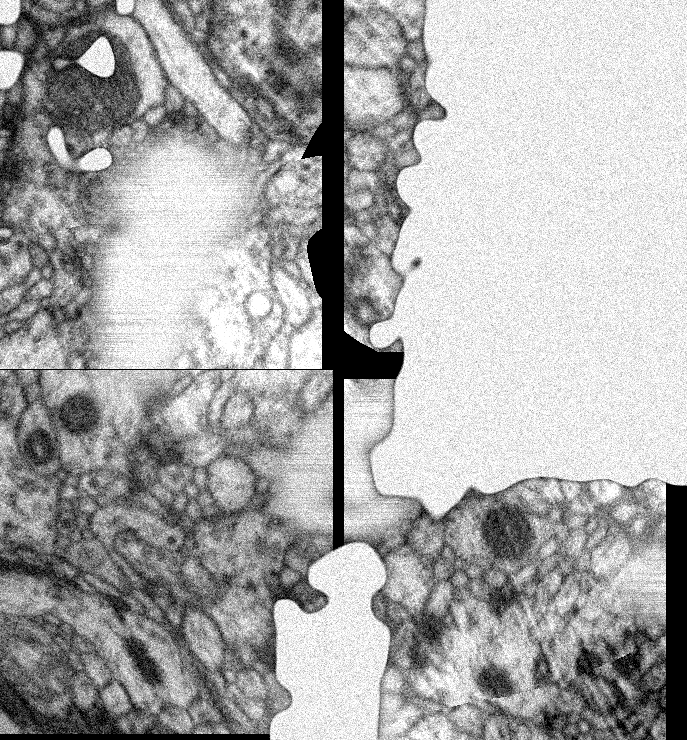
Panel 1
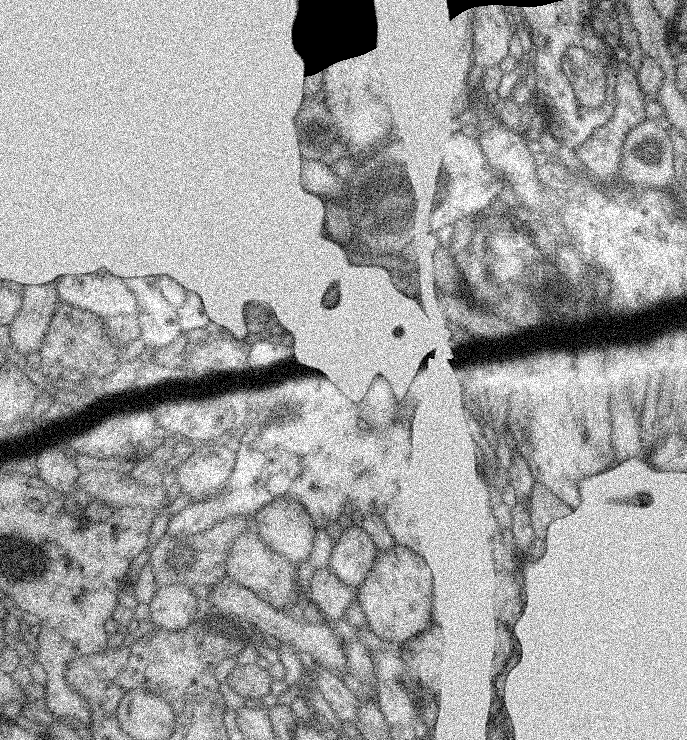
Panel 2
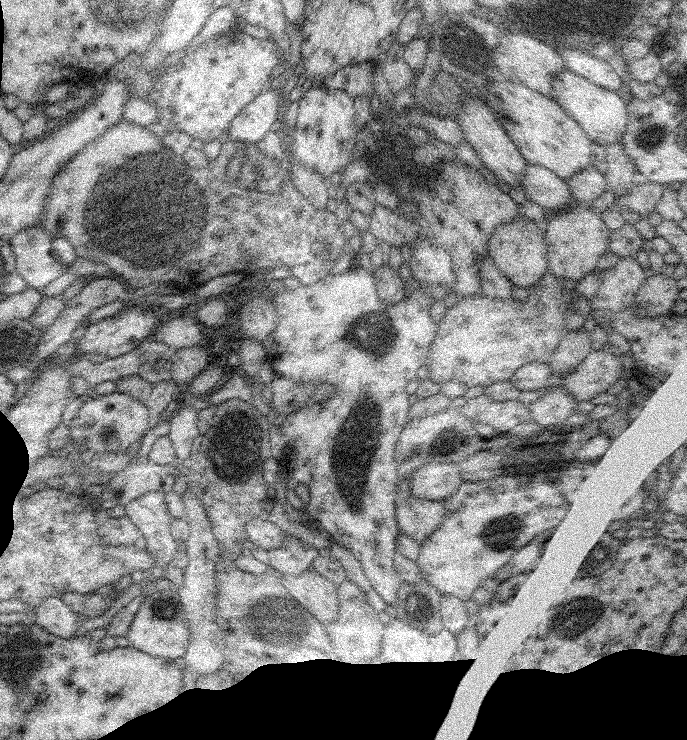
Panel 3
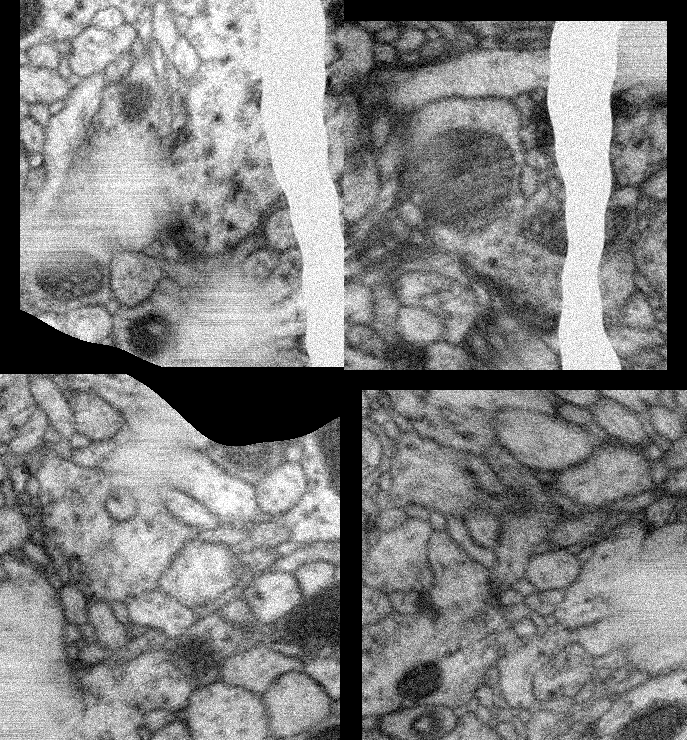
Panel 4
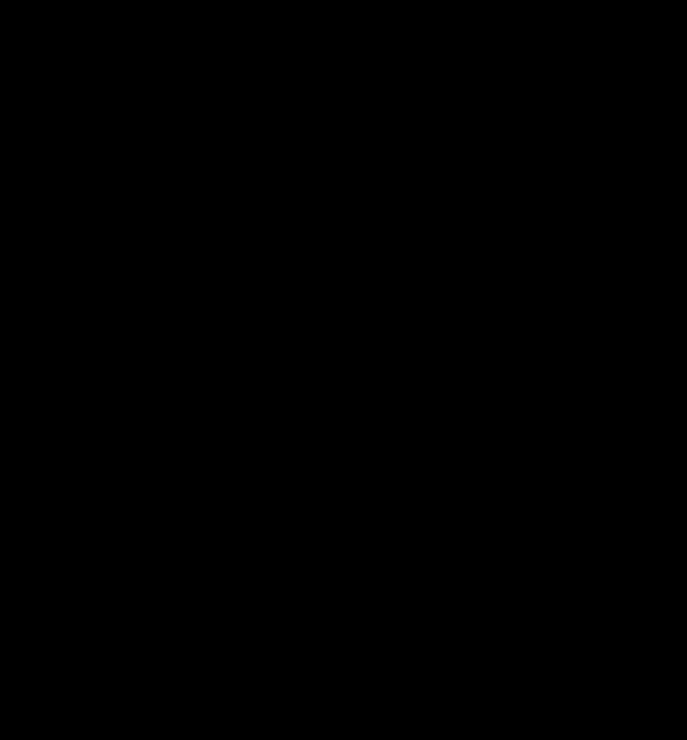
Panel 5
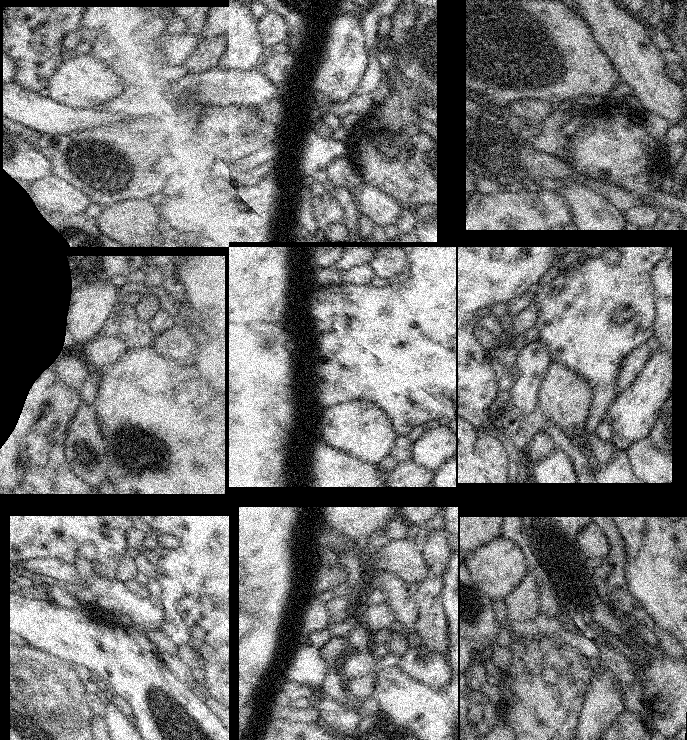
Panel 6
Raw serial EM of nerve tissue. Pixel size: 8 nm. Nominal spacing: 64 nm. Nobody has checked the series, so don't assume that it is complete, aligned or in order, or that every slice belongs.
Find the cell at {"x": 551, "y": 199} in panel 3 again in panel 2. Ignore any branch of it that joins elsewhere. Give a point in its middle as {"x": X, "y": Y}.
{"x": 331, "y": 595}

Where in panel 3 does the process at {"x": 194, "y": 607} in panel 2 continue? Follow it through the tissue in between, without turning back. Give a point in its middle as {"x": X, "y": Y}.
{"x": 598, "y": 368}

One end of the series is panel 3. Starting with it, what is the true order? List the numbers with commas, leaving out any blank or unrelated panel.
3, 1, 4, 6, 2

